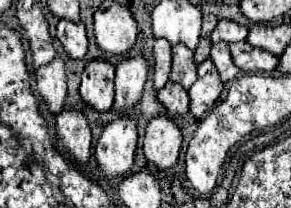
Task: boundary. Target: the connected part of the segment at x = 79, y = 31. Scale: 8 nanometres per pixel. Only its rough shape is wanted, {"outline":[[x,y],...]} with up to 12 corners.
{"outline":[[60,20],[56,38],[70,58],[84,58],[88,38],[82,22]]}

